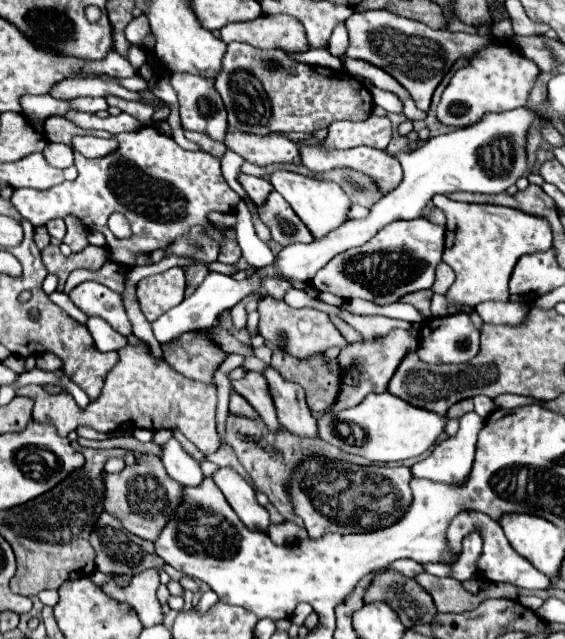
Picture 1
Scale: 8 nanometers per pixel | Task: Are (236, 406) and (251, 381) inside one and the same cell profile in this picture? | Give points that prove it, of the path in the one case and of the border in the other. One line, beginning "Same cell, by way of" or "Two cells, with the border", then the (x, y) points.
Two cells, with the border (232, 391), (242, 396), (242, 398), (245, 398), (250, 403), (250, 406), (259, 414), (259, 417)

